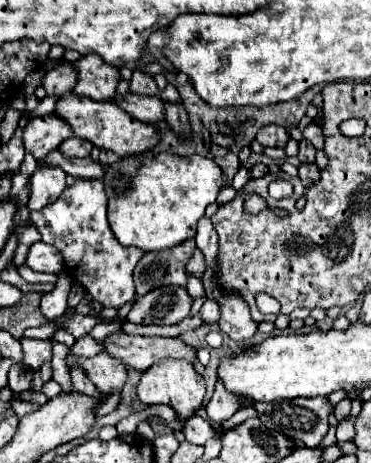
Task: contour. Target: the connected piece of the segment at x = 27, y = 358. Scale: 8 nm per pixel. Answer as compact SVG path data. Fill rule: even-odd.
M21 340L23 364L31 370L39 370L43 364L51 362L51 342L49 340Z

